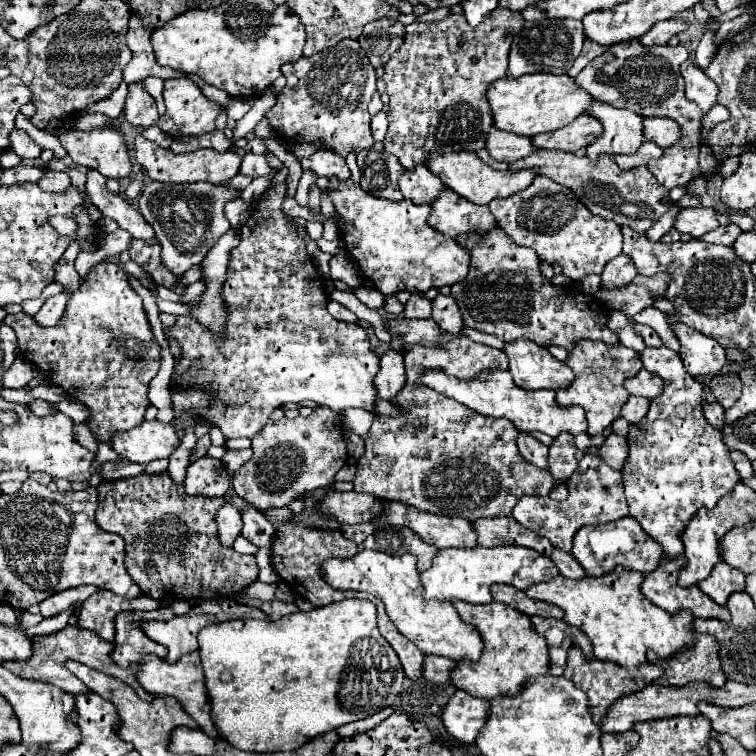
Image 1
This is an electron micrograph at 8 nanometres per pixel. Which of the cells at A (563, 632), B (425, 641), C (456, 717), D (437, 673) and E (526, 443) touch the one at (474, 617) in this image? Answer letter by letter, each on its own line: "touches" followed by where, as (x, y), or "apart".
A: touches (545, 641)
B: touches (476, 630)
C: touches (472, 694)
D: touches (452, 671)
E: apart

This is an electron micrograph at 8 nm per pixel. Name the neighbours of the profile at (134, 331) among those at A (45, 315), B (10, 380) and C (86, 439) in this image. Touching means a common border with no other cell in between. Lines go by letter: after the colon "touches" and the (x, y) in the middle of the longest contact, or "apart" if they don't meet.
A: touches (60, 317)
B: touches (30, 362)
C: touches (92, 435)

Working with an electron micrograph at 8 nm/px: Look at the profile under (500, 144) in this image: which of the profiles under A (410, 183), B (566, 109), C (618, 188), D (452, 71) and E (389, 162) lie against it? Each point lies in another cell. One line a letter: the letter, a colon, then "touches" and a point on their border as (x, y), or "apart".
A: apart
B: touches (513, 132)
C: touches (524, 157)
D: touches (485, 137)
E: apart

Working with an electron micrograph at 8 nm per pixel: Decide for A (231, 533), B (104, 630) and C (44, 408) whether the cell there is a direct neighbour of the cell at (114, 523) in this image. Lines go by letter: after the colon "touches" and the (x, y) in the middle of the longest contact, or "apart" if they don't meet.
A: touches (217, 528)
B: touches (153, 598)
C: apart

